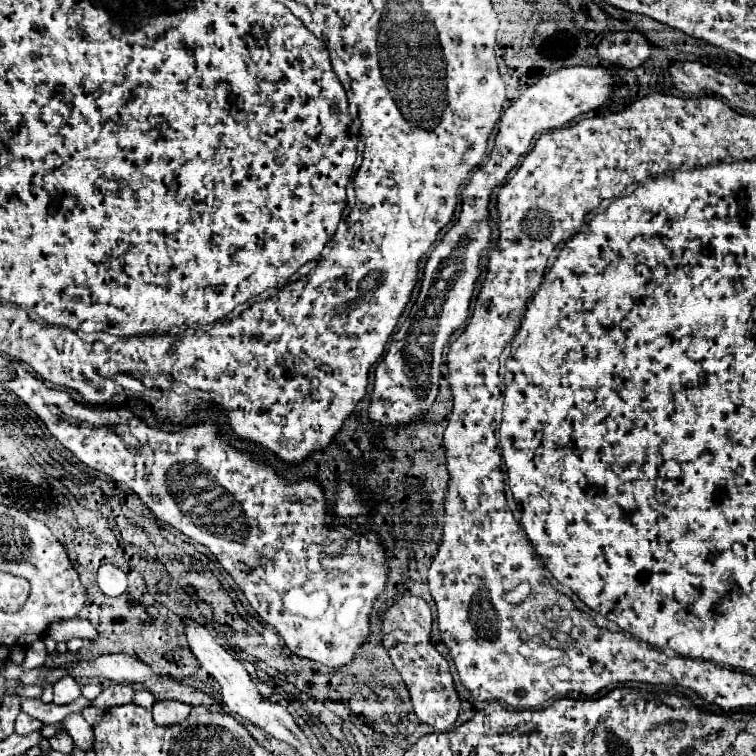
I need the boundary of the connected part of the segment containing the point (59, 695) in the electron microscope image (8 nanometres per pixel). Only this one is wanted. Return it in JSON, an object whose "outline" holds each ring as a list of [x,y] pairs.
{"outline":[[[66,677],[54,685],[54,703],[66,705],[72,703],[76,697],[80,697],[80,685],[74,681],[74,677]]]}

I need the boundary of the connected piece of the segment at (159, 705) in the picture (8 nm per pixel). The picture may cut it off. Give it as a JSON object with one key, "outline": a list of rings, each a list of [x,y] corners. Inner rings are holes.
{"outline":[[[156,699],[154,707],[152,707],[152,717],[154,717],[154,723],[158,725],[174,725],[174,723],[182,723],[188,713],[192,711],[190,705],[186,703],[180,703],[176,699]]]}

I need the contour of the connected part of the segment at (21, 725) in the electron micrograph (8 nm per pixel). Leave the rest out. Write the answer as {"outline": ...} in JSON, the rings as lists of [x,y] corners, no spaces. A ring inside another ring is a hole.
{"outline":[[[20,713],[18,719],[16,719],[16,733],[18,735],[30,735],[34,731],[40,731],[44,725],[38,721],[38,719],[32,719],[30,715],[26,713]]]}

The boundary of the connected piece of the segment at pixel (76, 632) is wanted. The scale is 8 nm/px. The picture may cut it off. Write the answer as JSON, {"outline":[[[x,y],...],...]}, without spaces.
{"outline":[[[76,617],[76,619],[62,619],[60,623],[52,623],[46,637],[54,639],[54,641],[70,641],[72,637],[96,641],[98,633],[96,633],[96,629],[92,627],[90,621]]]}

